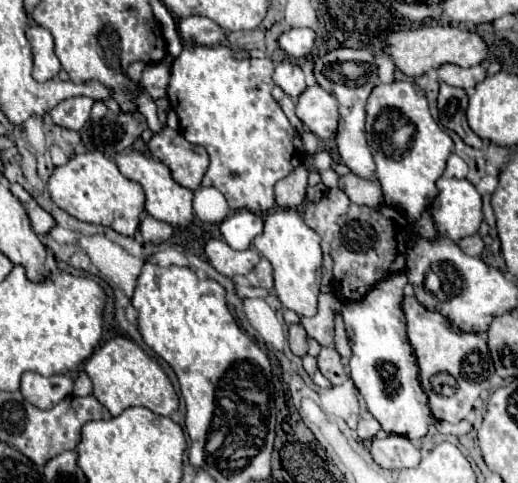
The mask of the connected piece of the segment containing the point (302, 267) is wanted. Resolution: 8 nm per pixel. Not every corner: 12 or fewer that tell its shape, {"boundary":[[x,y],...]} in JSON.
{"boundary":[[296,211],[266,215],[254,247],[282,307],[314,317],[320,235]]}

